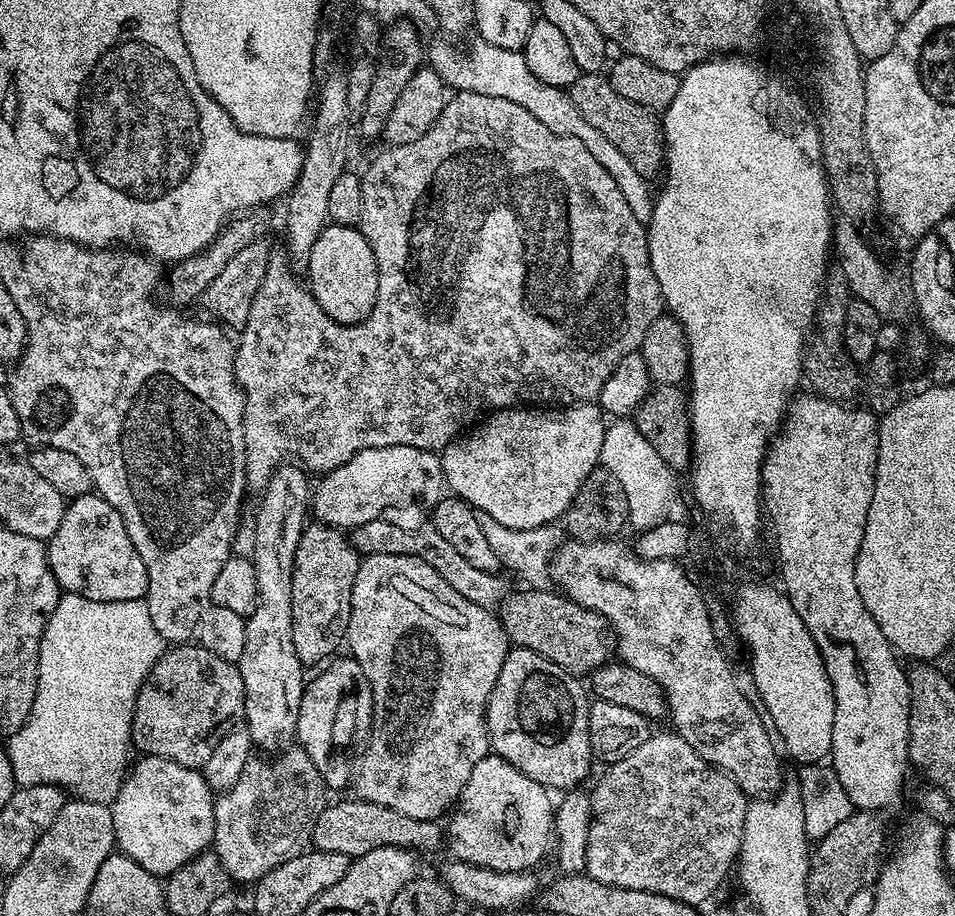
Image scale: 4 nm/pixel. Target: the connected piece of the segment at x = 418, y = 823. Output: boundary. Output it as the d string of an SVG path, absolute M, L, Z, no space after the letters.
M359 798L351 799L340 800L337 804L336 801L329 803L322 814L318 814L311 842L315 851L346 854L349 858L355 858L382 846L394 846L423 854L438 851L445 843L445 829L437 821L406 818L406 814L398 814L398 810L390 810L386 806L378 806Z

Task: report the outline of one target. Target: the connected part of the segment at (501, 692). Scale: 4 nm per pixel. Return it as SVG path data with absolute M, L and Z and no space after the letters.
M509 647L486 706L491 751L549 790L583 785L580 783L587 778L594 757L588 729L590 696L580 684L571 672L542 658L542 654Z

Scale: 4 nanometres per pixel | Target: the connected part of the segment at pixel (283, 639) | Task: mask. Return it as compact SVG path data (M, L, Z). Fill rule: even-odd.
M285 462L273 472L270 482L262 489L261 496L264 497L261 498L260 509L256 512L256 533L252 536L252 552L250 551L250 559L254 566L254 574L258 574L258 602L256 603L256 609L253 610L244 621L244 625L246 626L246 646L242 646L242 658L240 659L238 667L242 674L242 686L244 687L243 723L250 732L250 738L252 739L253 745L255 745L257 749L265 748L265 750L268 751L265 753L268 754L275 753L295 737L296 723L298 722L298 710L300 709L304 685L306 683L306 675L304 676L304 672L306 672L305 665L300 663L298 654L294 650L294 630L292 629L292 579L294 578L294 554L298 550L298 542L302 538L304 529L310 520L310 484L308 488L308 479L310 479L309 473L301 468L299 463L296 462Z

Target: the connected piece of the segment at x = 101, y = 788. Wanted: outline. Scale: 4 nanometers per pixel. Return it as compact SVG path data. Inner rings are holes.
M64 592L42 634L34 706L28 721L6 740L6 751L17 785L29 788L39 784L56 784L73 797L111 805L129 771L128 755L134 752L132 715L136 712L136 695L165 651L166 641L158 630L154 630L150 610L144 600L94 602L90 598Z

